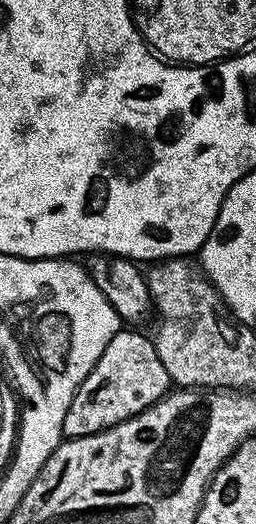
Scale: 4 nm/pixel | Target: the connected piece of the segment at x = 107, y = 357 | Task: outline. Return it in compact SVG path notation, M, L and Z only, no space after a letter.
M116 329L113 340L105 344L105 352L97 356L97 364L93 364L89 376L81 380L69 404L69 412L65 412L64 439L89 436L113 428L145 412L172 389L171 377L169 372L165 372L165 364L161 364L161 356L157 356L154 341L139 330L142 329Z

